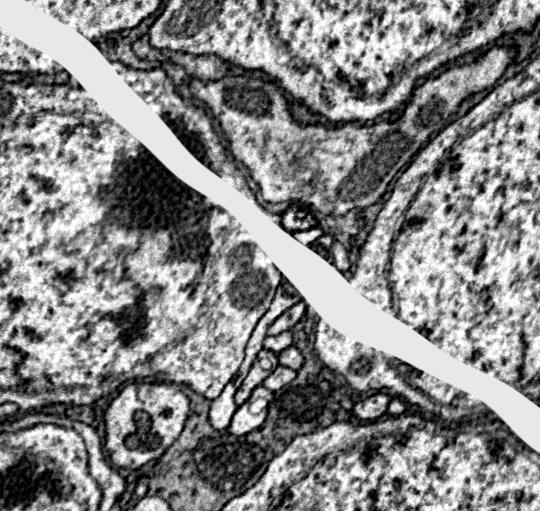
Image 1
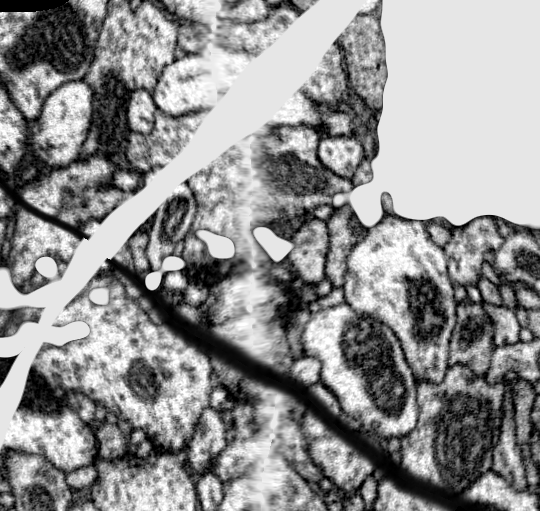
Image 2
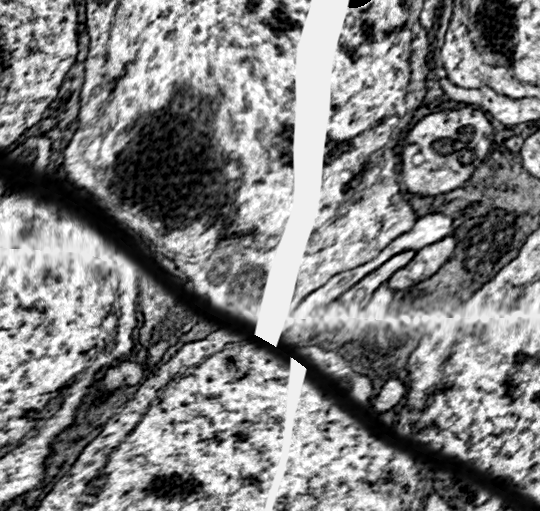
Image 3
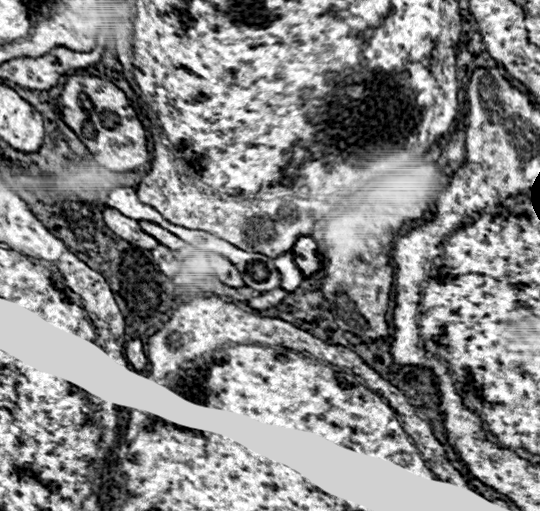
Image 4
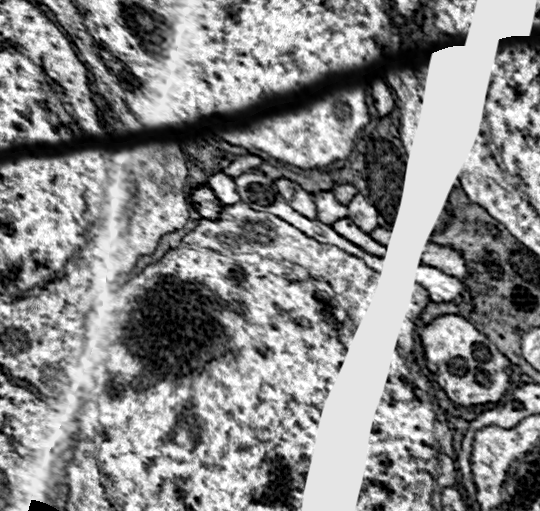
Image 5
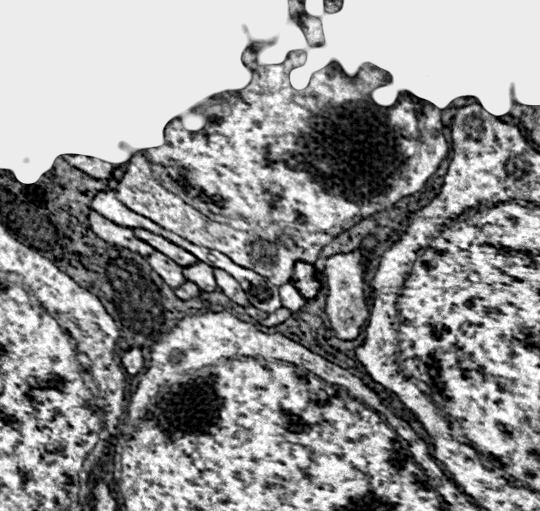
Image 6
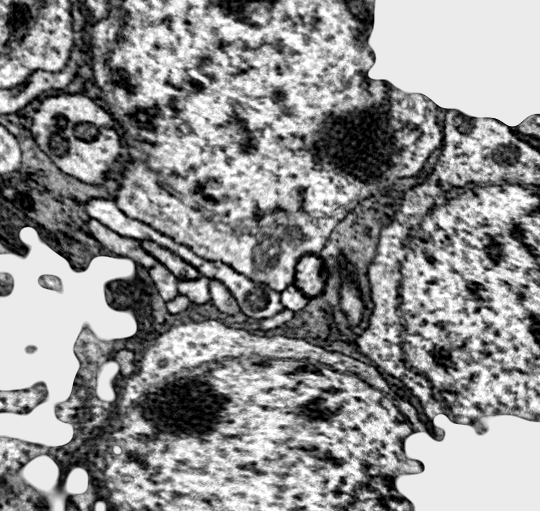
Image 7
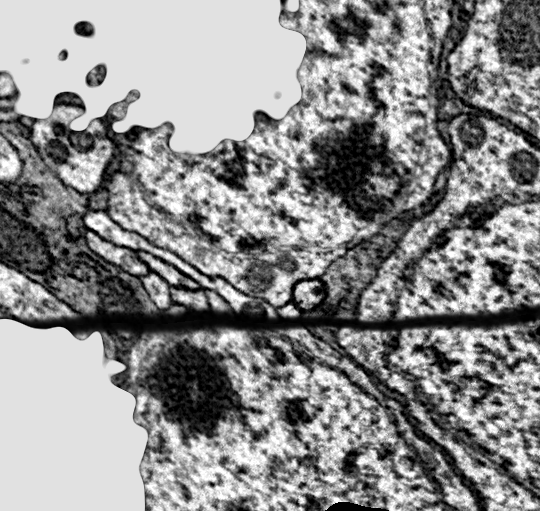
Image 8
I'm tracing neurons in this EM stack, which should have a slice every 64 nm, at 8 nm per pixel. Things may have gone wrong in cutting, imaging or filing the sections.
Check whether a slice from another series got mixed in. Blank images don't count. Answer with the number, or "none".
2

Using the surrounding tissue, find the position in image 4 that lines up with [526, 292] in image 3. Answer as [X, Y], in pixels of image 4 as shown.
[43, 265]

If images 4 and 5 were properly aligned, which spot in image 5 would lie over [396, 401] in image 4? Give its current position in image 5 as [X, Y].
[131, 120]

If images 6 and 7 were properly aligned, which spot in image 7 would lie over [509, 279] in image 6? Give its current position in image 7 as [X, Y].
[509, 269]

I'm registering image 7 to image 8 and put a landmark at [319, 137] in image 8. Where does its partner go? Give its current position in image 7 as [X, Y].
[331, 114]

